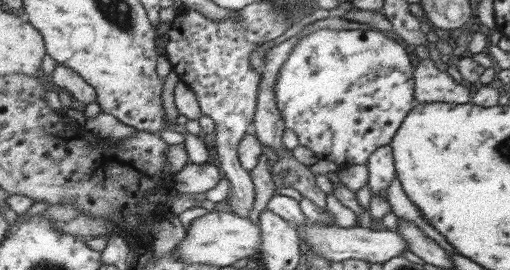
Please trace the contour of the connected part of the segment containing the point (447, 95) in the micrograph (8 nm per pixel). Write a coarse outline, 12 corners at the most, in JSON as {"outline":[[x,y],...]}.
{"outline":[[430,59],[414,71],[415,97],[424,102],[470,103],[461,86]]}

